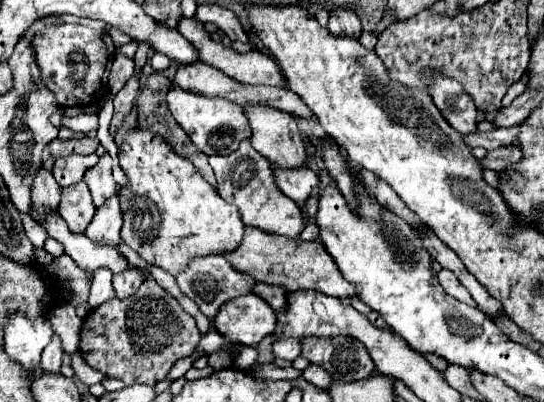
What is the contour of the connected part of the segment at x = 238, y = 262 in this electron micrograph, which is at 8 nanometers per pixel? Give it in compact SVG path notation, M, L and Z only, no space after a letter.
M247 227L241 247L237 247L233 255L225 255L225 259L229 259L229 263L233 263L239 271L247 271L249 275L253 275L257 281L271 283L271 285L283 285L287 291L313 289L313 291L319 291L331 297L357 295L357 287L341 275L333 257L325 251L321 241L289 239L289 237L267 233L255 227Z

